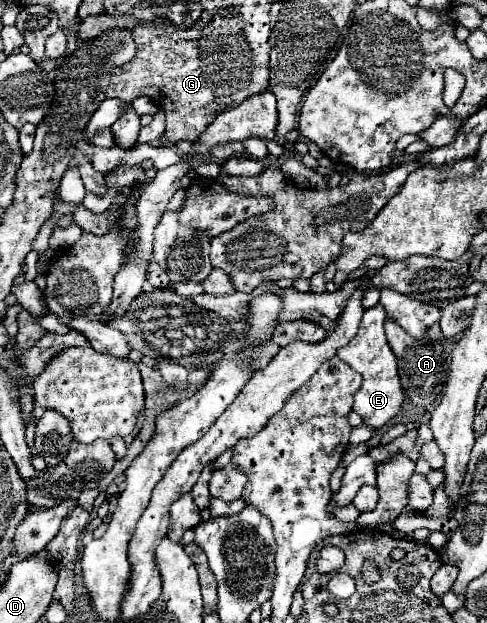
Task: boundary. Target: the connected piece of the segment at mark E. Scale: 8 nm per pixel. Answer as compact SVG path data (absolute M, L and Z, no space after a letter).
M375 304L373 308L367 308L359 326L359 332L355 338L341 350L337 350L337 358L347 362L353 370L357 370L363 376L363 386L355 392L355 404L353 410L363 416L363 422L371 428L381 428L385 422L389 422L403 404L403 392L399 384L397 374L397 360L385 340L383 322L387 314L381 304Z

